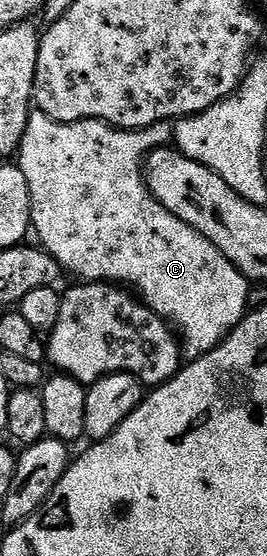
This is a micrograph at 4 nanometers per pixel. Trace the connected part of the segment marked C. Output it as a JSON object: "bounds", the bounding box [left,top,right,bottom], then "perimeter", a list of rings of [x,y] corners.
{"bounds":[17,109,251,358],"perimeter":[[[35,109],[32,110],[25,125],[25,137],[17,152],[17,166],[21,169],[21,173],[25,173],[25,181],[29,185],[31,225],[37,227],[42,250],[48,251],[59,262],[60,268],[66,274],[68,271],[69,274],[76,275],[74,277],[76,280],[88,283],[109,283],[137,293],[143,306],[161,316],[168,325],[172,324],[176,332],[181,333],[184,329],[183,321],[189,317],[189,303],[195,303],[195,352],[193,353],[196,358],[199,358],[219,346],[226,339],[228,332],[232,331],[247,314],[251,283],[203,234],[197,233],[184,222],[172,220],[168,210],[161,206],[148,190],[143,174],[143,162],[147,155],[157,148],[168,146],[172,142],[170,139],[173,135],[173,128],[171,123],[157,122],[151,126],[142,127],[139,131],[121,131],[111,126],[110,123],[103,123],[100,119],[82,119],[76,123],[54,123],[48,115]]]}

